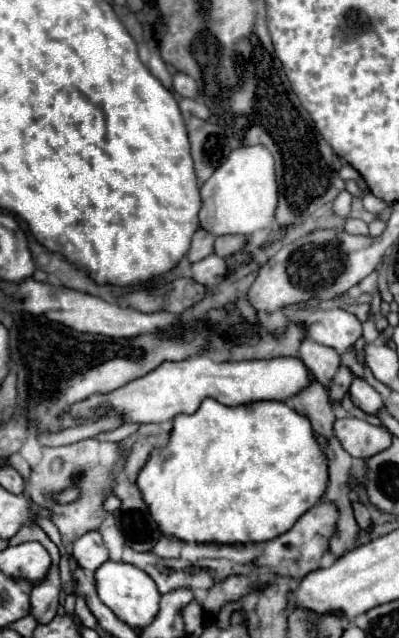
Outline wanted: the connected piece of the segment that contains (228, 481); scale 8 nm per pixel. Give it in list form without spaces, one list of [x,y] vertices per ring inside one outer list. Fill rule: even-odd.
[[[205,399],[195,413],[177,415],[173,419],[173,429],[171,429],[167,443],[159,451],[153,451],[149,455],[147,463],[139,471],[137,485],[139,485],[139,491],[143,493],[143,501],[147,501],[147,509],[151,513],[151,517],[155,517],[155,523],[159,525],[159,531],[165,537],[179,539],[185,543],[219,543],[219,545],[263,543],[263,541],[271,541],[271,539],[287,533],[287,529],[291,529],[291,525],[295,525],[295,521],[307,509],[317,505],[317,501],[323,497],[325,485],[327,485],[327,459],[325,459],[323,449],[317,445],[317,441],[313,437],[309,419],[295,413],[283,401],[255,401],[255,403],[237,405],[237,407],[227,407],[227,405],[217,403],[215,399]]]

